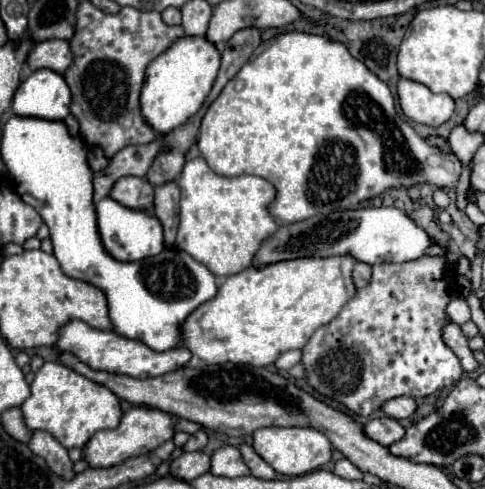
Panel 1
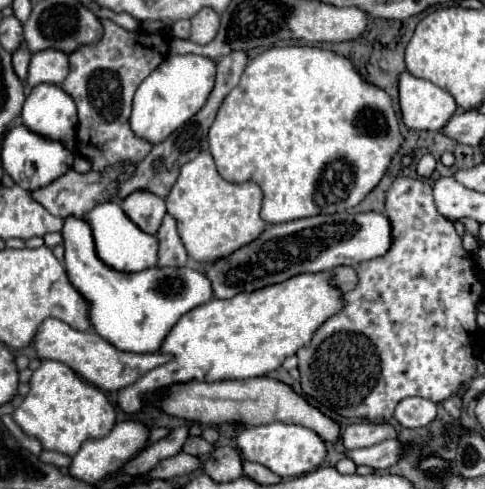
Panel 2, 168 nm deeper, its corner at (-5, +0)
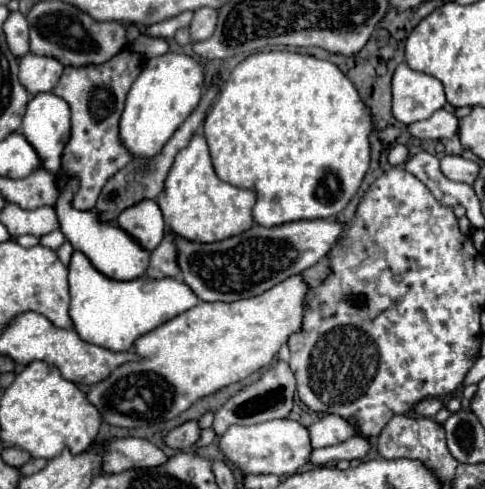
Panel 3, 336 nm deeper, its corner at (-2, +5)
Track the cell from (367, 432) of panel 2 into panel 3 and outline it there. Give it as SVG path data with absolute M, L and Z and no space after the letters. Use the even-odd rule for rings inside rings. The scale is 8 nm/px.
M326 415L324 419L316 421L314 425L308 427L310 437L312 437L312 447L328 447L328 445L338 445L354 435L358 435L358 429L350 425L344 417L334 417Z

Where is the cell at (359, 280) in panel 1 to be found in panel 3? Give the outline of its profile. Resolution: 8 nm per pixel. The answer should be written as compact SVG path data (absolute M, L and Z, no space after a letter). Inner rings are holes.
M316 263L314 267L306 269L304 273L304 281L310 285L310 287L318 287L328 275L330 275L330 265L324 265L324 263Z

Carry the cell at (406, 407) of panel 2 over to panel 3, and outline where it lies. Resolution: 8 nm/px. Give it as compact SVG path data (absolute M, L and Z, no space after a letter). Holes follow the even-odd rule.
M422 399L414 405L414 413L420 417L434 417L442 409L440 399Z

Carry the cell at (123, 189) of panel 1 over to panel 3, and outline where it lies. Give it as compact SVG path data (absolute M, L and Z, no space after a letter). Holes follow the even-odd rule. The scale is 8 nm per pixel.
M140 201L124 209L118 217L118 225L148 251L156 249L164 235L164 219L156 201Z

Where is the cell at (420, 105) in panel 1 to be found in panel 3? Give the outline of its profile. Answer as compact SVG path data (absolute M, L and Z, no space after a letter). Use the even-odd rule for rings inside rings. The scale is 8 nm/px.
M400 63L394 71L392 95L392 113L404 125L430 119L446 105L442 83L426 73L410 69L406 63Z

